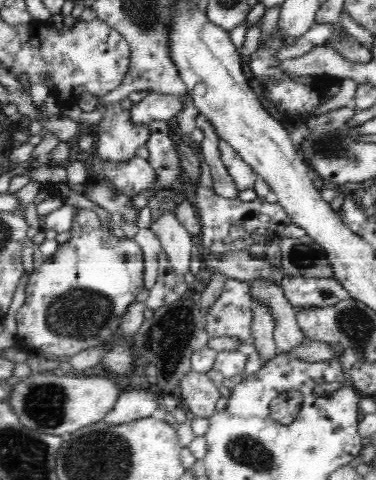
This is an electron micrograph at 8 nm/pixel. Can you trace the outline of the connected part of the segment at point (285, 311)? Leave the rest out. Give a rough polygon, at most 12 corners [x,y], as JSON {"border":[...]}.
{"border":[[246,280],[252,303],[272,317],[280,351],[305,340],[280,282]]}

